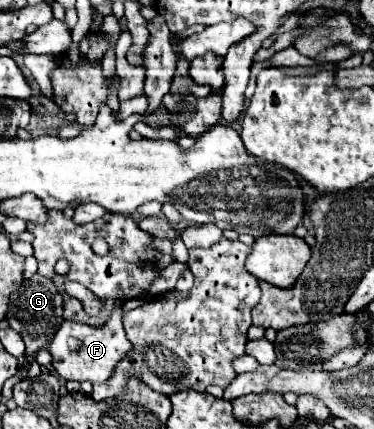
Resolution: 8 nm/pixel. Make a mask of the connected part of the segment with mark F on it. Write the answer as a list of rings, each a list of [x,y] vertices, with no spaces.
[[[116,308],[112,312],[110,320],[100,328],[66,320],[58,328],[48,350],[54,358],[52,366],[54,366],[54,370],[58,372],[60,378],[76,380],[76,382],[92,382],[92,384],[108,382],[110,376],[114,374],[116,364],[132,350],[130,340],[126,338],[126,332],[122,328],[122,308]]]

